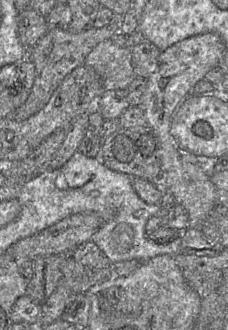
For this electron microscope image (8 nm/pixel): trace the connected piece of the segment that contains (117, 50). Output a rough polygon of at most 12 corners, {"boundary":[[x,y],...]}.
{"boundary":[[107,39],[85,63],[104,91],[126,90],[135,79],[131,48]]}

